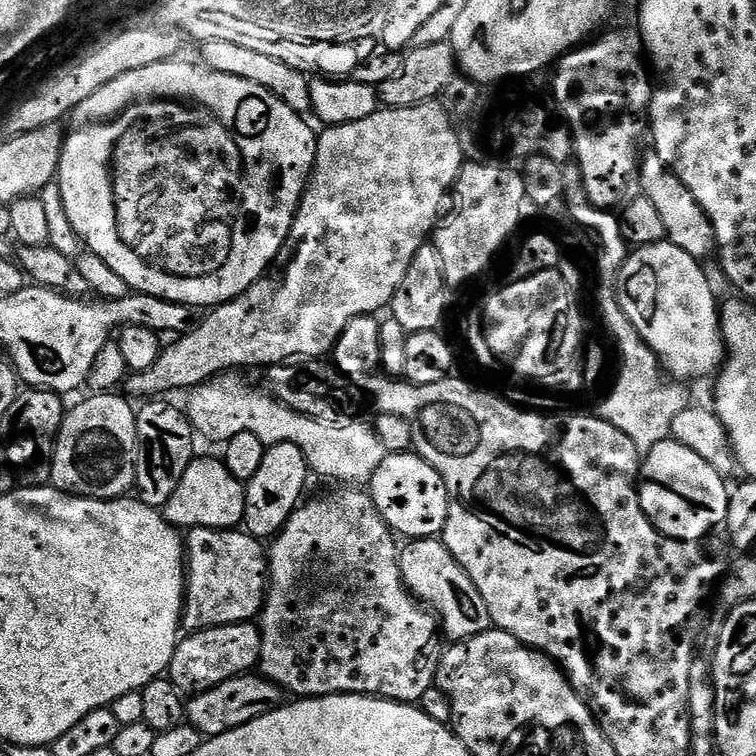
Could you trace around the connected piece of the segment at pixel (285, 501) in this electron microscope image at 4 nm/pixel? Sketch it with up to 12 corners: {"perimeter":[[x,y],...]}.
{"perimeter":[[293,444],[265,447],[246,482],[243,531],[275,537],[305,499]]}

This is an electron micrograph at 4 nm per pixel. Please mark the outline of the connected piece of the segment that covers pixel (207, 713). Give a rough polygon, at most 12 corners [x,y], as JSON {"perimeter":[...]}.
{"perimeter":[[259,674],[235,676],[187,701],[206,738],[285,703]]}

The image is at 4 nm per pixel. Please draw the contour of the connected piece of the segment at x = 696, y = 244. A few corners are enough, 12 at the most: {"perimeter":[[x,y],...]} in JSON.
{"perimeter":[[655,151],[638,164],[639,191],[667,243],[698,261],[716,252],[714,226]]}

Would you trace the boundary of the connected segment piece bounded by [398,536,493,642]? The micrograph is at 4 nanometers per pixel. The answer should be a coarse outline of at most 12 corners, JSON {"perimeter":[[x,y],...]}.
{"perimeter":[[443,539],[408,540],[404,585],[445,641],[493,627]]}

